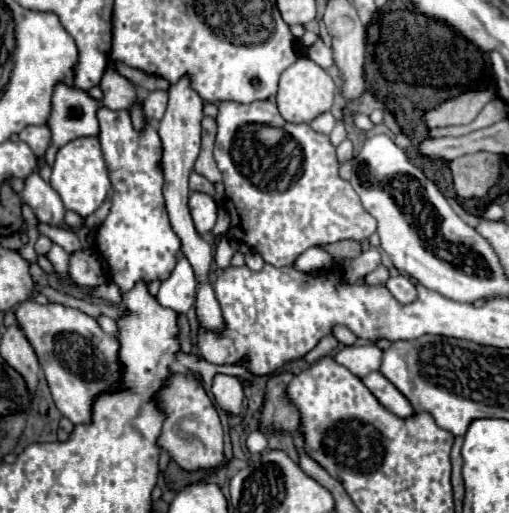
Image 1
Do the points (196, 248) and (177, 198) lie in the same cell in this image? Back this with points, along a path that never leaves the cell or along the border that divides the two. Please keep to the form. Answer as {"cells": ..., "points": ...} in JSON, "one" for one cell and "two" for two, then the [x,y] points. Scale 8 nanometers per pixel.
{"cells":"one","points":[[179,223]]}

